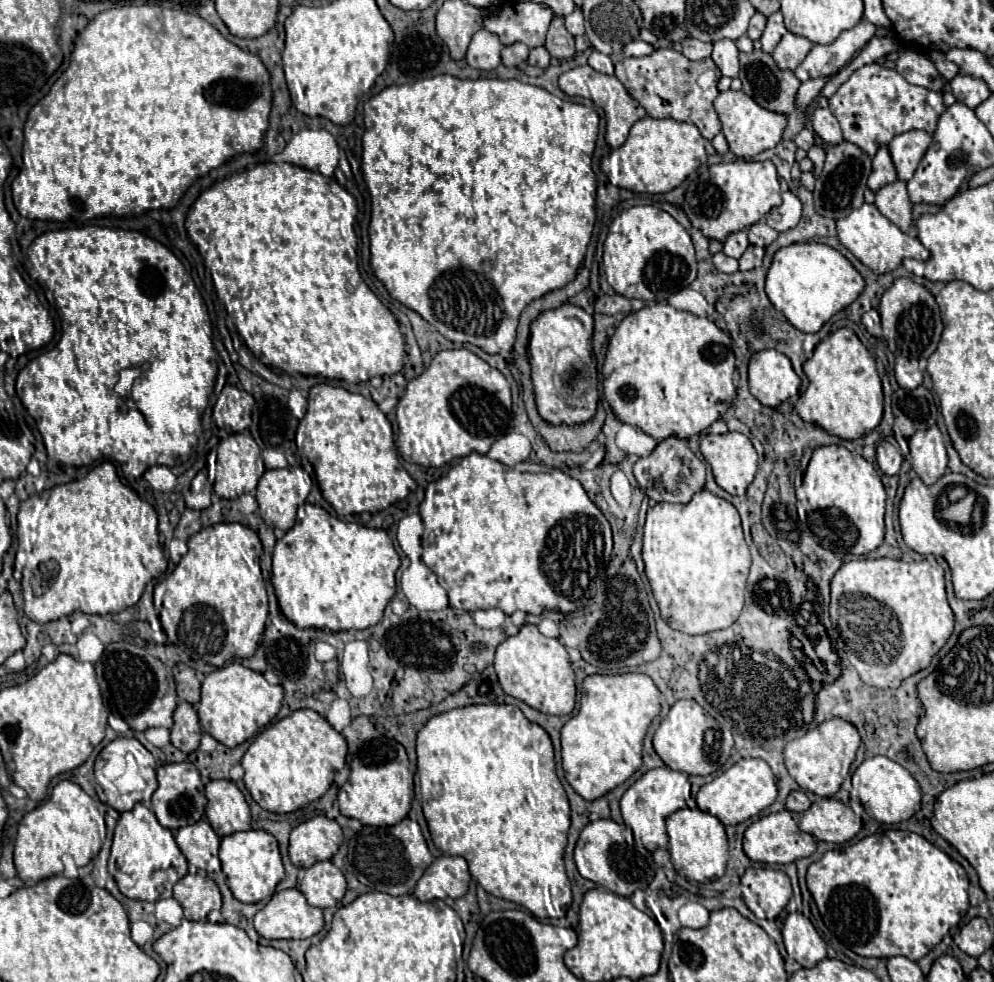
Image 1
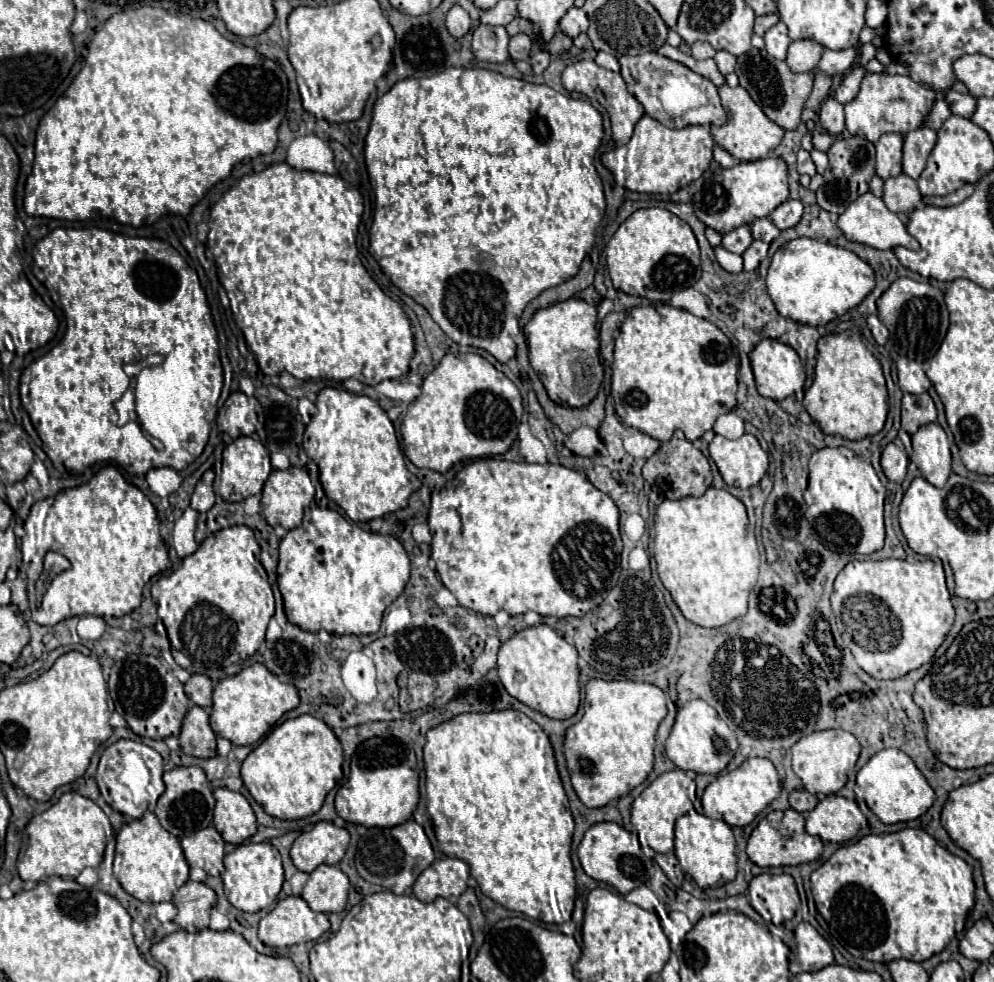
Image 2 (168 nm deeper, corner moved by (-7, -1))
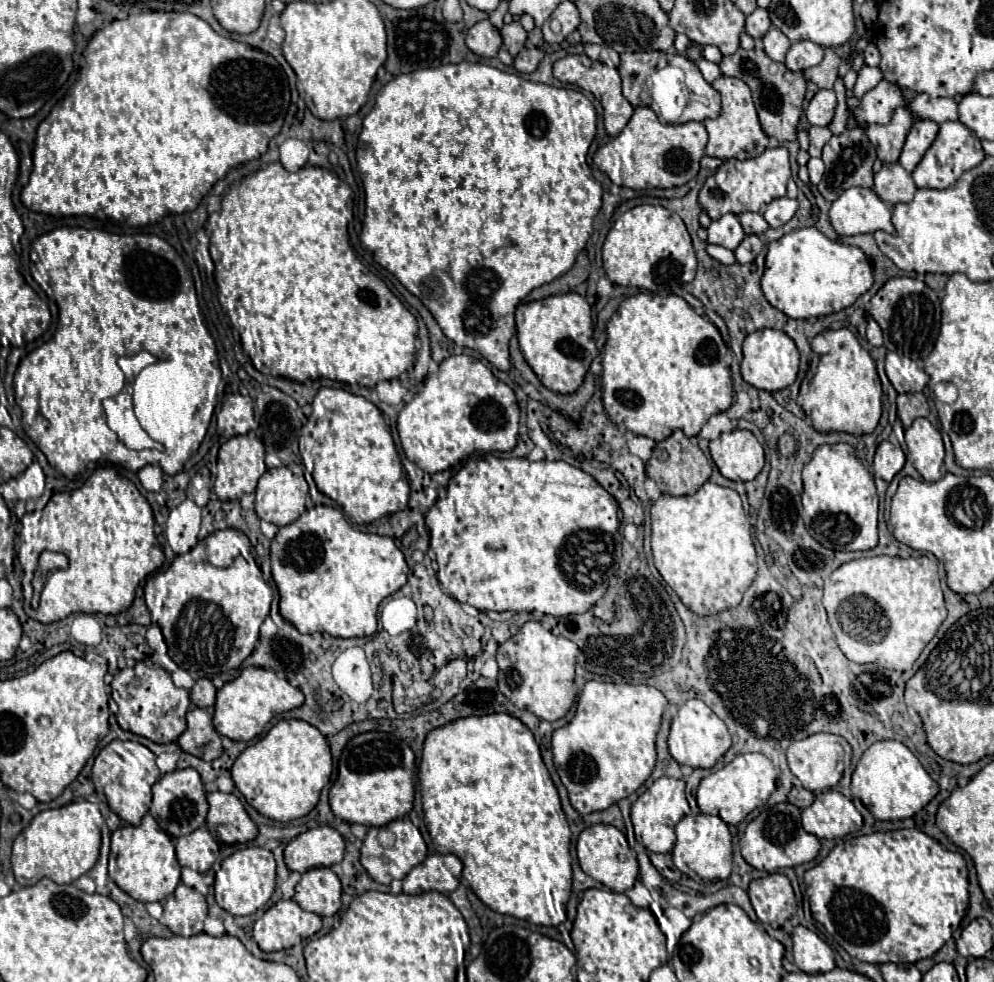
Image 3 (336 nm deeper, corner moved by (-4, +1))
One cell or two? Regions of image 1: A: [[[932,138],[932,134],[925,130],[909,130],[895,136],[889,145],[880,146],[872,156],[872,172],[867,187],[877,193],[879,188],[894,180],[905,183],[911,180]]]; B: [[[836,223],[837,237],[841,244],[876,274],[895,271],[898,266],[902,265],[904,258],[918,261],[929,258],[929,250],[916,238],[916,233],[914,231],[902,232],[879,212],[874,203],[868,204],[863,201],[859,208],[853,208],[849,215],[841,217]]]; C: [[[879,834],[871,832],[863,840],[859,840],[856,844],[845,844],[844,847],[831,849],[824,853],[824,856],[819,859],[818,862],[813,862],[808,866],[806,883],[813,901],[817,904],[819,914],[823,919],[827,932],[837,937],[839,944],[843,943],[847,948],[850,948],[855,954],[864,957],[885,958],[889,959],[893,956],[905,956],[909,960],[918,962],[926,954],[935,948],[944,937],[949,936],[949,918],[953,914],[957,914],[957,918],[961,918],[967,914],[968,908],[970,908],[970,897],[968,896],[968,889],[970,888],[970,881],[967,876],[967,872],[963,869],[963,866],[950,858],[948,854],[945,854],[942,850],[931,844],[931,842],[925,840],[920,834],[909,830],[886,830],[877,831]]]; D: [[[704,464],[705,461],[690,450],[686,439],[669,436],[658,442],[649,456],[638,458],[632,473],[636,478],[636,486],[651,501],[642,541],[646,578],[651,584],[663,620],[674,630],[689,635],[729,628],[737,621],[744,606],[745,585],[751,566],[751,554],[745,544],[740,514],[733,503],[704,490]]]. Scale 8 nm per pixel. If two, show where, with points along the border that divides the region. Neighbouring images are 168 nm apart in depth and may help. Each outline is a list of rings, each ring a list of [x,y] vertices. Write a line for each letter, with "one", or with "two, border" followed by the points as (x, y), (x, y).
A: two, border (888, 145), (888, 152), (898, 178)
B: one
C: one
D: two, border (703, 489), (697, 491), (686, 503), (672, 503), (669, 501), (651, 503)

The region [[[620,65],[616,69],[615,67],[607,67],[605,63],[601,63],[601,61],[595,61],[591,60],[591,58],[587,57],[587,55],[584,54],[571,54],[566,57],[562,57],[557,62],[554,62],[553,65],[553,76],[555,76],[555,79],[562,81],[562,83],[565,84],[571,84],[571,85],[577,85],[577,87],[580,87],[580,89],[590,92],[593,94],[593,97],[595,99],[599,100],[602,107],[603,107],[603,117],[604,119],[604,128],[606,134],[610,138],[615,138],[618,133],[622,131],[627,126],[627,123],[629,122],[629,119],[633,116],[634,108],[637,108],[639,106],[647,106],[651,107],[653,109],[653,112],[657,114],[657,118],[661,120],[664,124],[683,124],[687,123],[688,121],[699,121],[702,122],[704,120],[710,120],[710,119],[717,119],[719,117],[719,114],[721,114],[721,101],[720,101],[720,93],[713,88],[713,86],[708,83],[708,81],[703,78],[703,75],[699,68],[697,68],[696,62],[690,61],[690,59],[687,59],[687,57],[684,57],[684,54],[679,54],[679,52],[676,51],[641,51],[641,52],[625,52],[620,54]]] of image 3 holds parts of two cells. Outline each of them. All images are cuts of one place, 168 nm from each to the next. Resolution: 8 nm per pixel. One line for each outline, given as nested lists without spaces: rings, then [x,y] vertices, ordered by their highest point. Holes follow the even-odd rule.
[[[641,51],[620,54],[619,76],[622,80],[622,94],[633,108],[647,106],[653,109],[657,118],[664,124],[683,124],[688,121],[717,119],[721,114],[720,93],[703,78],[696,62],[676,51]]]
[[[571,54],[562,57],[553,65],[553,76],[555,79],[565,84],[577,85],[580,89],[593,94],[603,107],[604,128],[610,138],[615,138],[618,133],[627,126],[629,119],[633,116],[634,108],[631,103],[623,97],[622,80],[619,76],[618,68],[607,67],[601,61],[591,60],[584,54]]]

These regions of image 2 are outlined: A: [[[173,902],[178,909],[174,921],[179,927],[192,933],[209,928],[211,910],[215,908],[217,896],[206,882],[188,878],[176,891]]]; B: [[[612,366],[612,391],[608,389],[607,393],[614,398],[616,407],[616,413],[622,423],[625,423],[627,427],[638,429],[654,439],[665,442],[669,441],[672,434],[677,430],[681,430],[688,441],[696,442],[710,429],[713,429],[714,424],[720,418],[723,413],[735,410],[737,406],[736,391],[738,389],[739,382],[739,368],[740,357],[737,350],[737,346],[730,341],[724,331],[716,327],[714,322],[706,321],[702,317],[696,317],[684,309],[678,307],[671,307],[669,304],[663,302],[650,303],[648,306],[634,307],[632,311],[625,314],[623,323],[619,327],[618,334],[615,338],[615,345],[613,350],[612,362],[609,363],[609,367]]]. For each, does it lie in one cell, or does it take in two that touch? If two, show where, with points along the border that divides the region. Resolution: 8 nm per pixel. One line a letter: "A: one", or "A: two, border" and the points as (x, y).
A: one
B: one

